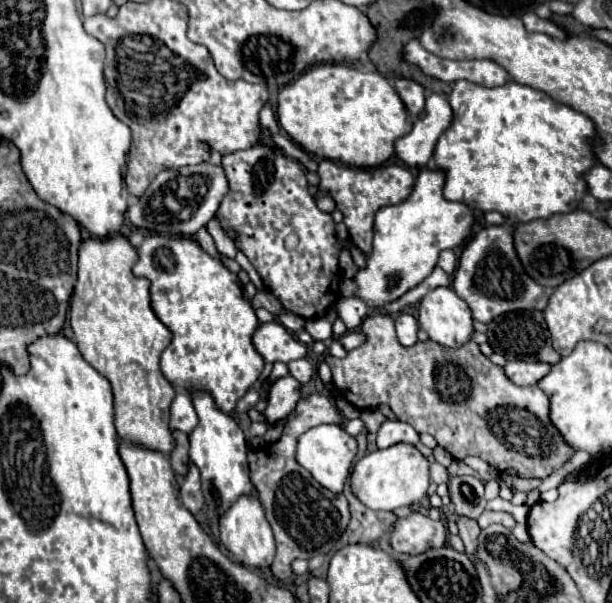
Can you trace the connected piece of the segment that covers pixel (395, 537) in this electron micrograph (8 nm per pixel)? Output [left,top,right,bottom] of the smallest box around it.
[389,512,447,554]

